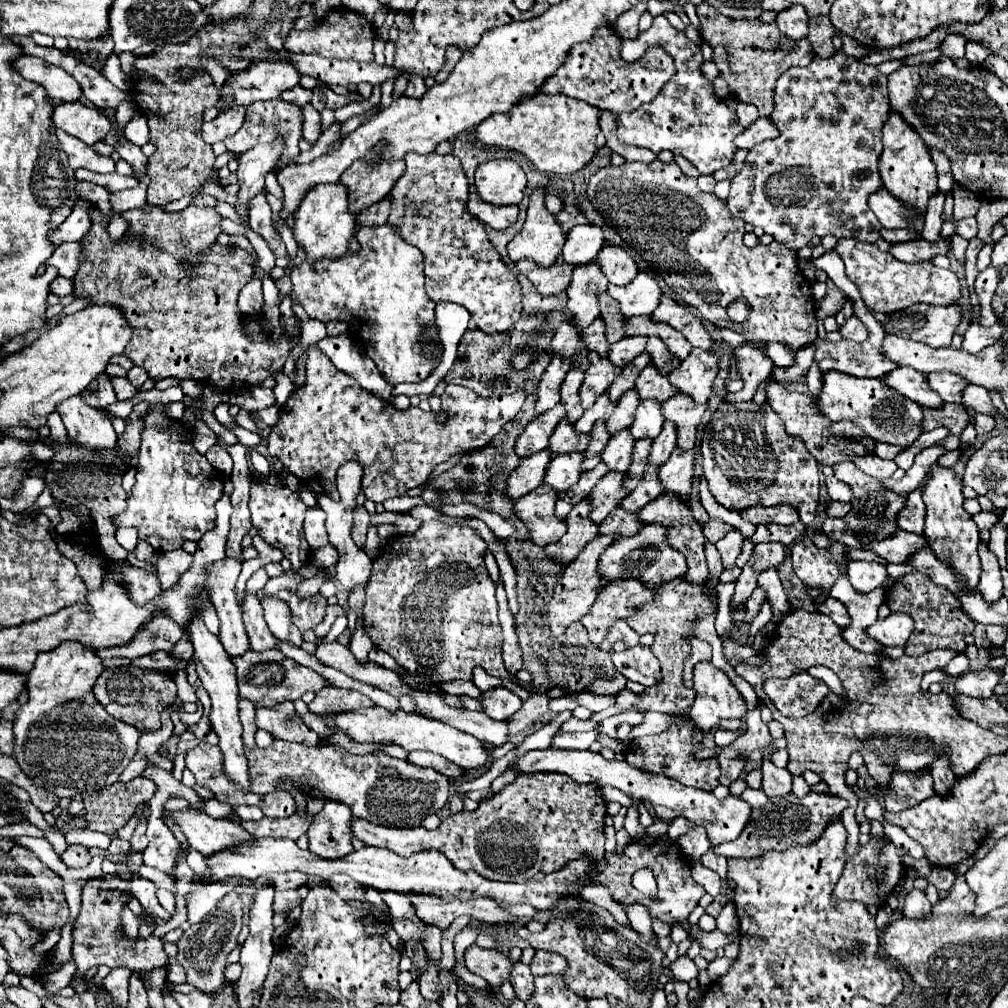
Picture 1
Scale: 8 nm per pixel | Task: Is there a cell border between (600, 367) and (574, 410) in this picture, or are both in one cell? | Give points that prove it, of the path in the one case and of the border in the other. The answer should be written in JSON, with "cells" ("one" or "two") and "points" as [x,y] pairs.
{"cells":"two","points":[[584,409],[581,406],[580,389],[584,382],[586,369]]}

